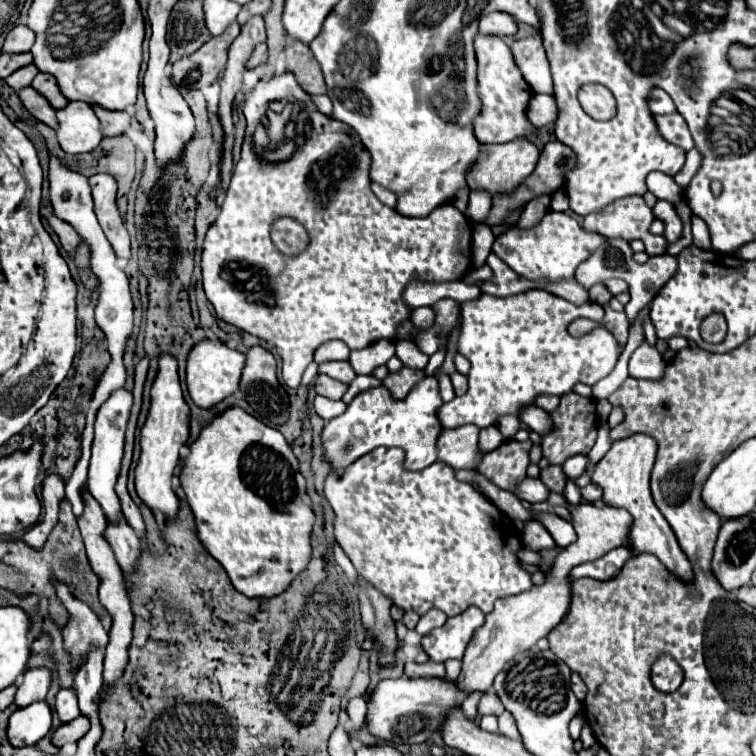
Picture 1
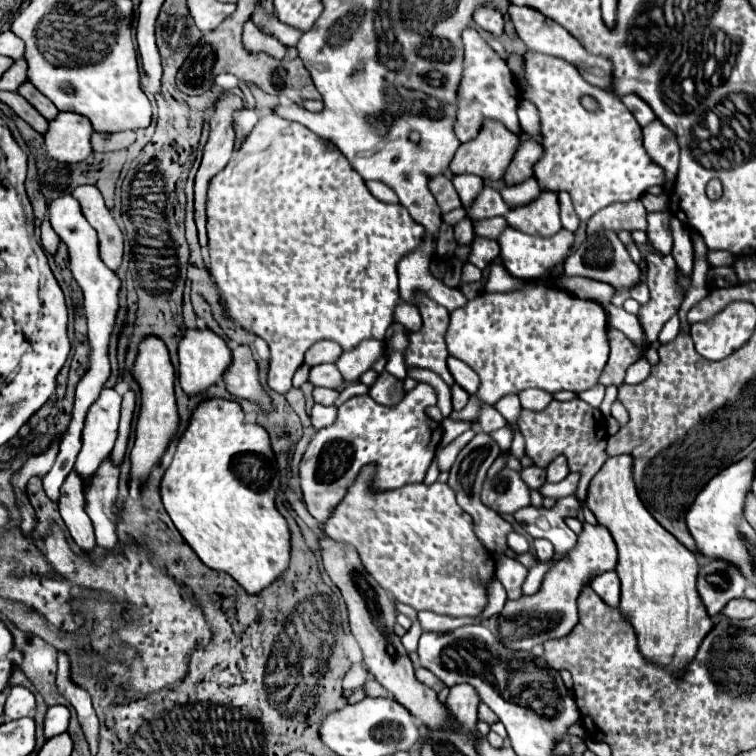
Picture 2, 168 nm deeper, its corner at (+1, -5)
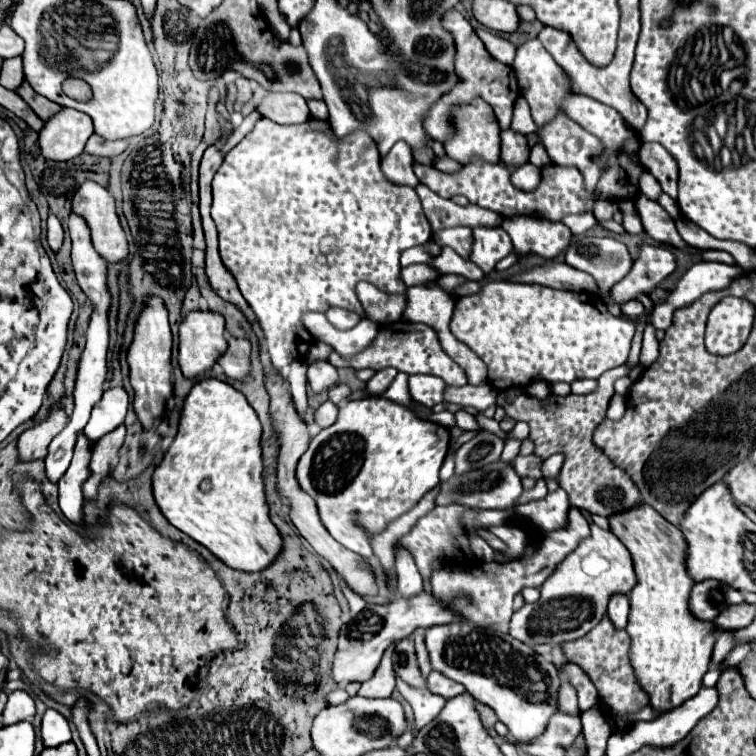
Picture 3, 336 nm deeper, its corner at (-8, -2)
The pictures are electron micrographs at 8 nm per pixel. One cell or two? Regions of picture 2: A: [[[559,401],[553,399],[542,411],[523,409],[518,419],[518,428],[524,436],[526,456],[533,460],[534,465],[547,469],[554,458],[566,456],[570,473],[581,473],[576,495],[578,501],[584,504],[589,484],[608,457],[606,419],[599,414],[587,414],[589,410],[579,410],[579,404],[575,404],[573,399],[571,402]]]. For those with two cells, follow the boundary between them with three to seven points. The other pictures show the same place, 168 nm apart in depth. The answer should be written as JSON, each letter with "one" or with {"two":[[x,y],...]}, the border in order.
{"A":"one"}

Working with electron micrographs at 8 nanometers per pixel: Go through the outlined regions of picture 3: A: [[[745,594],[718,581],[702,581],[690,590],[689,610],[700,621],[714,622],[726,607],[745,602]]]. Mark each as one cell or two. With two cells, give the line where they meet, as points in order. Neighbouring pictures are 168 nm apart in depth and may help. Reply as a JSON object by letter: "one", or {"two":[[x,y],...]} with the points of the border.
{"A":"one"}

